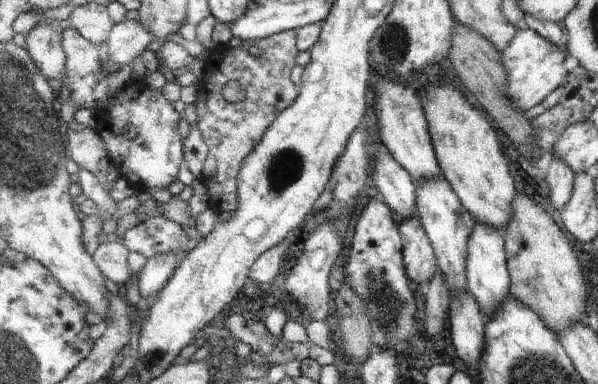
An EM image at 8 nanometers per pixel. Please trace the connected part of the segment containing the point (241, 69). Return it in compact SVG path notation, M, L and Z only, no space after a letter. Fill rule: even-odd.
M296 29L281 31L267 38L260 38L250 41L243 41L243 44L236 49L228 47L217 47L217 56L213 54L213 72L203 83L197 85L197 100L194 103L198 116L197 125L201 130L205 142L209 145L210 151L203 169L203 184L207 186L213 203L211 208L216 213L235 212L239 206L237 175L243 166L243 161L248 154L261 142L267 129L276 120L277 115L291 106L299 94L299 86L291 80L291 70L295 68L295 60L299 56L300 47L297 44L298 33ZM249 46L256 46L261 50L261 56L255 58L247 51ZM236 80L246 92L245 98L238 103L229 103L221 96L221 88Z

